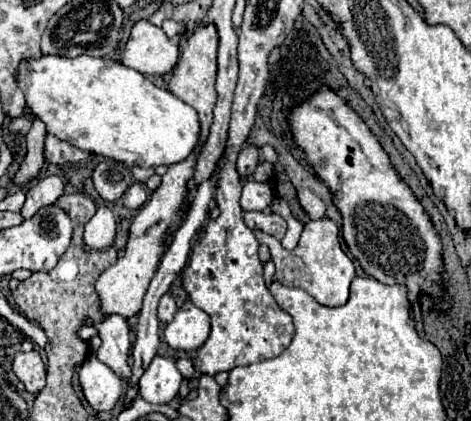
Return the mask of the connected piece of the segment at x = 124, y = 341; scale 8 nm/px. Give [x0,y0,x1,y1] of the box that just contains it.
[84,317,130,377]

